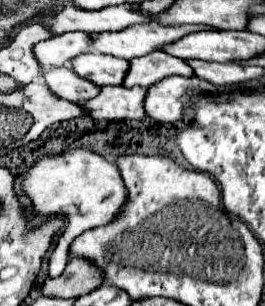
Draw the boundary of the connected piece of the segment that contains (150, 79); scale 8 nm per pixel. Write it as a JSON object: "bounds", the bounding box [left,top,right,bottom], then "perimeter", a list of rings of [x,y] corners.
{"bounds":[122,50,194,88],"perimeter":[[[158,50],[158,52],[146,54],[146,56],[140,56],[140,58],[132,58],[122,86],[146,88],[146,86],[152,86],[154,82],[160,82],[162,78],[168,78],[174,74],[176,76],[194,76],[194,72],[190,70],[190,66],[186,66],[184,60],[172,58],[170,54],[160,54],[160,50]]]}

